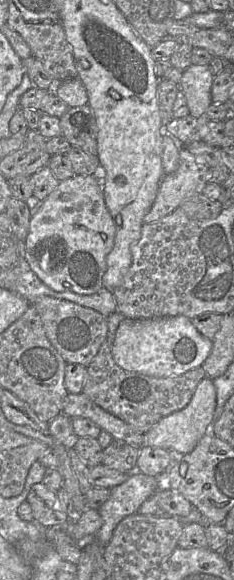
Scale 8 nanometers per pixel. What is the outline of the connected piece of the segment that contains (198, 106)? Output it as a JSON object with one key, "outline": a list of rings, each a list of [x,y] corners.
{"outline":[[[191,64],[183,71],[179,90],[185,94],[190,116],[201,117],[212,104],[213,79],[209,65]]]}

